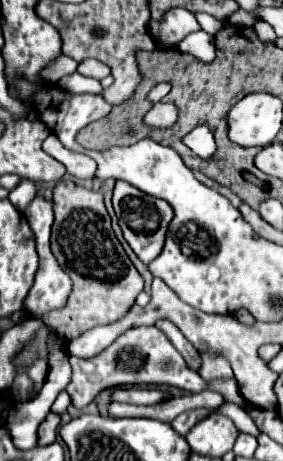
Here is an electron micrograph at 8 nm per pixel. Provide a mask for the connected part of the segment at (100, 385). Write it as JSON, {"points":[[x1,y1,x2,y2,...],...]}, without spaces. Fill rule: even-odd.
{"points":[[137,326,121,334,111,346,101,350,93,358,75,358,73,356,73,382,67,386,71,404,75,408,85,408,95,400,101,390,115,386,147,386,147,384,167,384,181,388,185,392,201,392,207,388,207,382,191,370,183,356,175,350,169,338,155,326]]}

